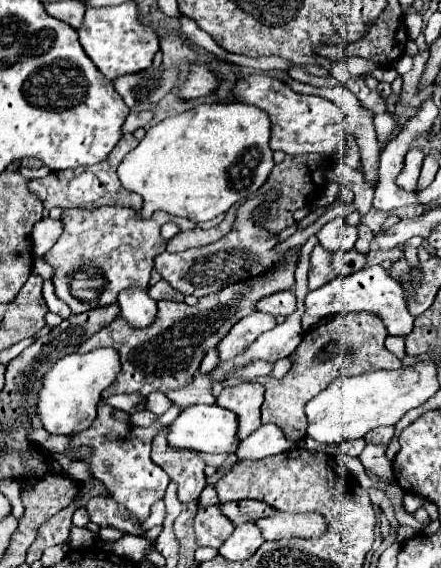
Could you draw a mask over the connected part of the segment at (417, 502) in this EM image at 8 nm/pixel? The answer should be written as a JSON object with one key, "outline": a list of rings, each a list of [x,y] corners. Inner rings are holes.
{"outline":[[[405,492],[405,498],[403,498],[403,506],[407,510],[407,514],[413,514],[415,510],[419,510],[423,506],[425,498],[419,496],[419,494],[413,494],[413,492]]]}

